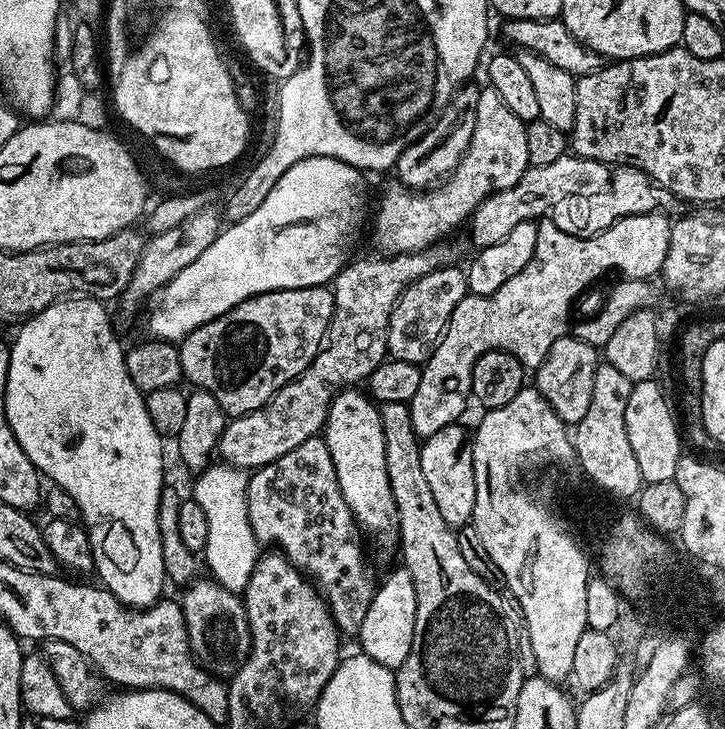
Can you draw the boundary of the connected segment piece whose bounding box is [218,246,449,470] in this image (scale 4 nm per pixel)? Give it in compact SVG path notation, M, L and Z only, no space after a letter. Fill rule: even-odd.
M433 246L423 252L403 252L397 256L380 254L377 257L377 260L353 259L338 273L332 288L332 321L320 353L302 375L282 386L282 390L268 399L268 403L250 414L229 419L218 449L223 463L255 470L282 458L282 454L290 454L294 446L307 444L309 438L323 429L332 397L343 389L367 381L372 371L384 363L388 356L390 314L398 298L415 280L449 263L444 246Z

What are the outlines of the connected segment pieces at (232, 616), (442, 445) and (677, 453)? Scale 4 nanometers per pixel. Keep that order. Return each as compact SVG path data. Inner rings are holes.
M208 578L193 581L183 592L185 594L180 600L180 605L192 655L213 675L221 678L235 675L252 645L249 620L246 618L241 597L237 593L226 591L220 584Z
M463 423L447 424L442 430L438 430L433 436L427 437L420 445L420 457L422 458L422 474L426 474L426 483L430 485L430 491L434 493L434 499L442 518L453 530L459 530L471 521L474 510L474 498L476 497L476 483L474 482L474 462L472 461L472 442L470 432L463 428Z
M655 379L635 381L630 390L630 402L626 402L626 435L630 437L630 447L634 450L634 459L638 462L644 484L675 480L682 455L676 416L656 383Z

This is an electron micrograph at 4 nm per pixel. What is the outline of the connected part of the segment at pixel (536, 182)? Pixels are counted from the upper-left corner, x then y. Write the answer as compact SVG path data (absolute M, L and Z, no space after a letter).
M575 154L558 158L558 162L549 162L546 166L530 166L514 182L514 186L493 191L491 196L478 205L471 220L466 225L466 233L472 239L473 249L479 250L486 246L494 246L494 242L502 242L514 226L527 220L539 221L551 217L562 206L570 206L574 194L590 194L592 190L606 188L606 172L604 164L597 160L587 160Z

